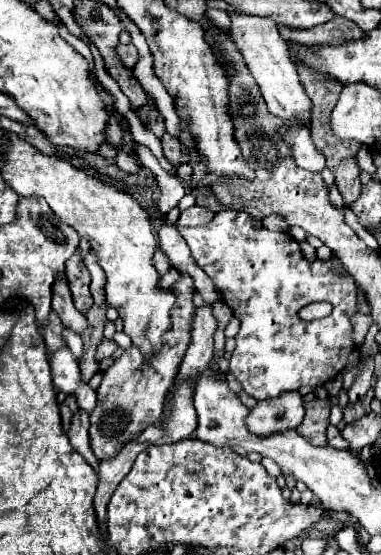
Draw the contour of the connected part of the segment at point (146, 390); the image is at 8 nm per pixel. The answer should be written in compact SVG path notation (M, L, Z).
M181 275L181 279L173 285L177 291L177 303L173 309L173 329L165 335L163 351L155 355L151 361L145 361L137 347L127 349L111 367L103 371L103 381L97 389L97 407L91 413L91 447L99 459L115 457L121 447L133 441L139 433L143 433L149 425L157 423L163 409L165 393L177 375L179 363L189 345L189 319L193 315L193 281L189 275Z

